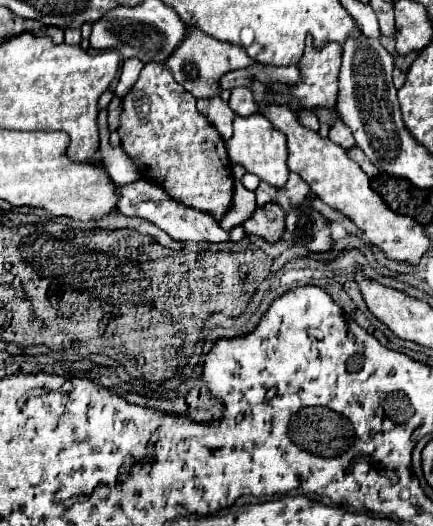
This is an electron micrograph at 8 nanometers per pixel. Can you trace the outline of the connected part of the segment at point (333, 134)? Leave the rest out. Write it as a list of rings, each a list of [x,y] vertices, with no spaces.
[[[336,120],[336,122],[334,122],[334,126],[330,128],[330,140],[332,140],[332,142],[336,142],[338,146],[342,146],[344,150],[350,150],[350,148],[354,148],[354,146],[356,146],[354,136],[352,136],[352,132],[350,132],[350,128],[348,128],[342,120]]]

